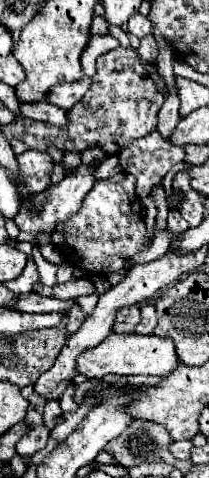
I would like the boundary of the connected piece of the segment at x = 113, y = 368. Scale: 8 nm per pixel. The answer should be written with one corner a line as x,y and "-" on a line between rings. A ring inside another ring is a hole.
109,333
109,337
93,347
83,351
77,357
77,371
85,375
87,379
91,377
101,377
101,375
169,375
173,369
177,369
179,359
175,357
175,345
171,339
161,339
161,337
143,337
137,333

